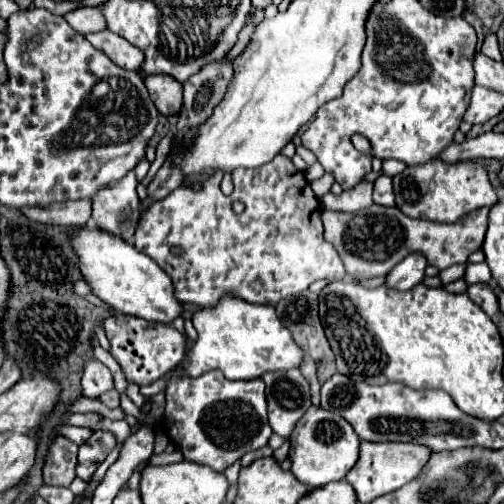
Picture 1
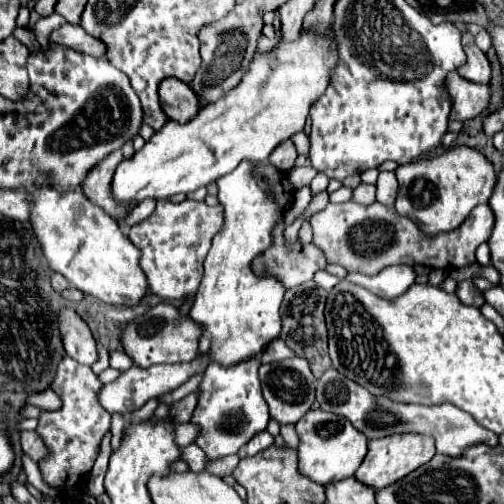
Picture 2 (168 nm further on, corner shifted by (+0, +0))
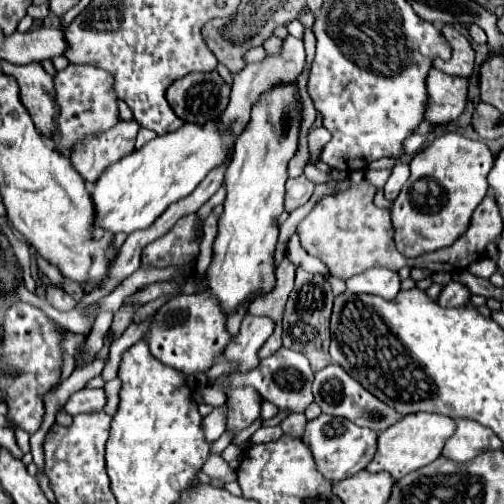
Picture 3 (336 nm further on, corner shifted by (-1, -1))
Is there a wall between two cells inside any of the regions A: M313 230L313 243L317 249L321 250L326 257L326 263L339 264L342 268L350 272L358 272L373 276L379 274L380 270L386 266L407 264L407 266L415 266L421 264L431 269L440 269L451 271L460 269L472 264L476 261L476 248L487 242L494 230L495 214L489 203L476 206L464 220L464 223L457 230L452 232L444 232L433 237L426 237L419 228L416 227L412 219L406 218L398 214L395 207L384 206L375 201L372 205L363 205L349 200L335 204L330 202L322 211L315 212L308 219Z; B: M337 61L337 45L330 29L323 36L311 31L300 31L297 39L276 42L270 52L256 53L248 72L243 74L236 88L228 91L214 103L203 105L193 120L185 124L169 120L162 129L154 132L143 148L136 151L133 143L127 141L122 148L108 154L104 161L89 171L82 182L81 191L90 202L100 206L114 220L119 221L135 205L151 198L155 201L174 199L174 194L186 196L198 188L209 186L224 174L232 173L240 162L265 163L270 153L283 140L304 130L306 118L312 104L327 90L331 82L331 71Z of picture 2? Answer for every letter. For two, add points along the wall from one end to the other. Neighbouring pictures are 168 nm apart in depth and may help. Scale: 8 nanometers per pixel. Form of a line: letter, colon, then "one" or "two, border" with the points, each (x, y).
A: one
B: two, border (134, 150), (130, 157), (116, 166), (110, 185), (111, 197), (118, 204), (131, 208)

